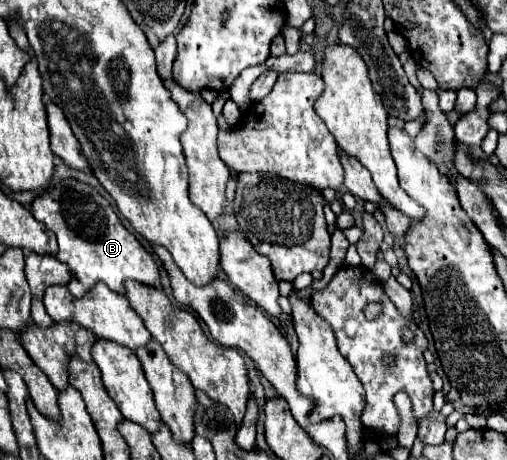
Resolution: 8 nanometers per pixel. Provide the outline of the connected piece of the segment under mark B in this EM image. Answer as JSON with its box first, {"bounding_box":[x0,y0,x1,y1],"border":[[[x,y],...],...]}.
{"bounding_box":[32,180,160,298],"border":[[[62,180],[52,190],[44,192],[32,202],[32,214],[58,238],[58,260],[68,264],[72,280],[68,290],[82,298],[98,282],[104,282],[110,290],[124,296],[124,282],[136,280],[142,284],[158,286],[160,270],[154,258],[144,246],[122,226],[120,218],[112,210],[106,198],[102,198],[92,186],[78,180]]]}

